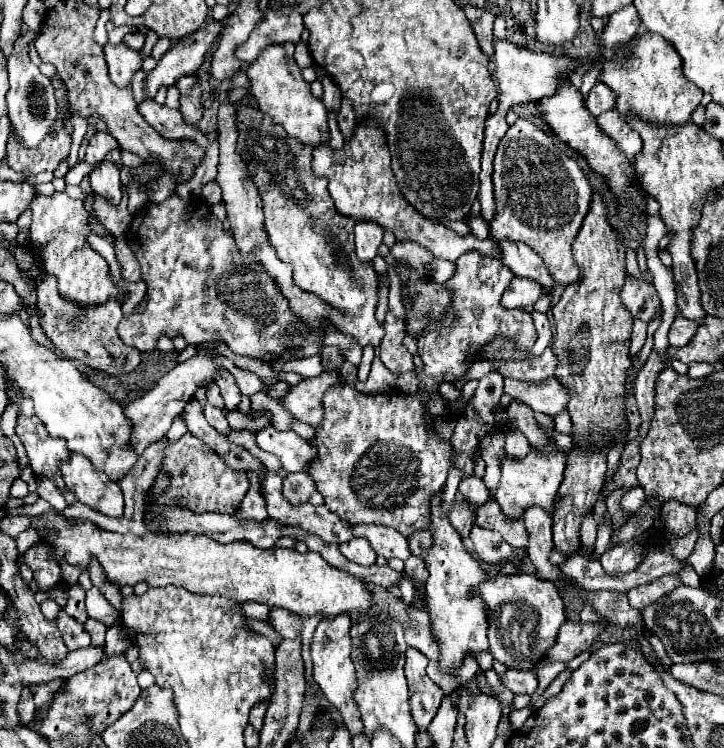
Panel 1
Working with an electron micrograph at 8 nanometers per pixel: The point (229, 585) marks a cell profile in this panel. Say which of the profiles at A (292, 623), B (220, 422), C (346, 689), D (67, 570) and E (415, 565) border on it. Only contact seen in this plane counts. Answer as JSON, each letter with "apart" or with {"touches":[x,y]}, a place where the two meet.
{"A":{"touches":[288,611]},"B":"apart","C":{"touches":[339,615]},"D":{"touches":[71,564]},"E":"apart"}

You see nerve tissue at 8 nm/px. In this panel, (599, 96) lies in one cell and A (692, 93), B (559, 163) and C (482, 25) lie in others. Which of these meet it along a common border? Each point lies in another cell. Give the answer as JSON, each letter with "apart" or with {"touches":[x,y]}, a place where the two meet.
{"A":{"touches":[610,89]},"B":"apart","C":"apart"}

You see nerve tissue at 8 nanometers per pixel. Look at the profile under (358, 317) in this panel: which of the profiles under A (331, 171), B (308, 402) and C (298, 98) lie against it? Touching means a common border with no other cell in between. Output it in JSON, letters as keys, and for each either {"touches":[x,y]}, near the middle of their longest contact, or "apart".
{"A":{"touches":[328,190]},"B":"apart","C":{"touches":[284,129]}}

